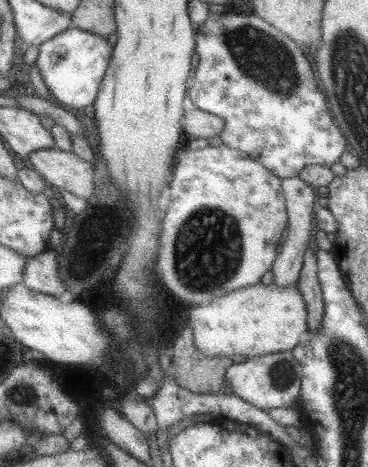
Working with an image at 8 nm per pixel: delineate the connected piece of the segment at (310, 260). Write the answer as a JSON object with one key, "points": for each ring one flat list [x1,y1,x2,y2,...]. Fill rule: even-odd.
{"points":[[307,248,302,260,302,269,295,286,306,302,306,321,309,329,311,332,316,332,323,313,322,291,316,275,316,254]]}

